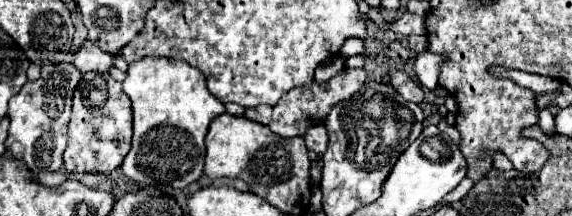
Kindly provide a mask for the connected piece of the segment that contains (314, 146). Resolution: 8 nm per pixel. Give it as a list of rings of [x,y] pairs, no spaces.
[[[317,124],[317,126],[311,126],[305,134],[305,144],[309,150],[315,150],[319,156],[323,156],[323,152],[327,150],[327,144],[329,144],[329,136],[327,136],[327,128],[325,124]]]

